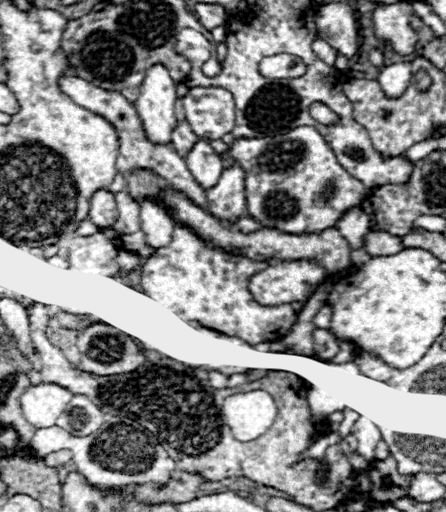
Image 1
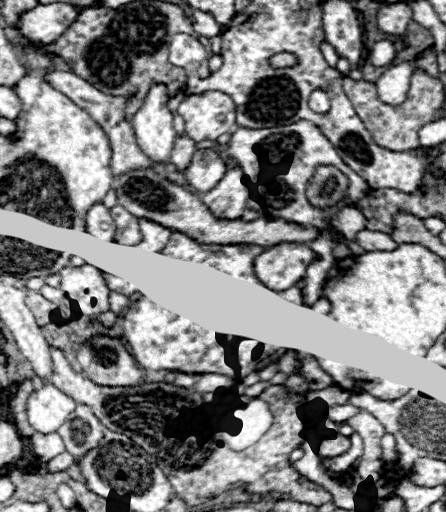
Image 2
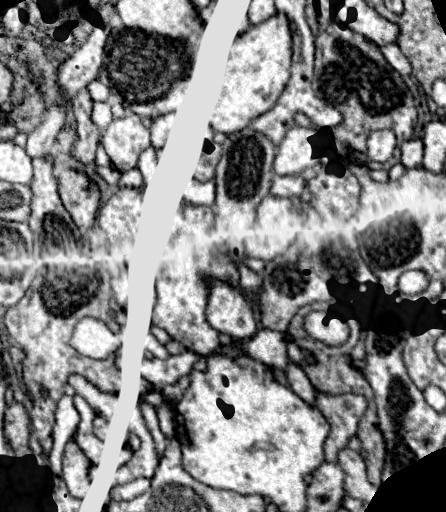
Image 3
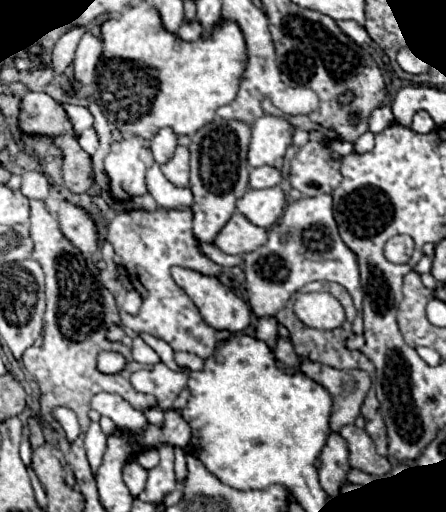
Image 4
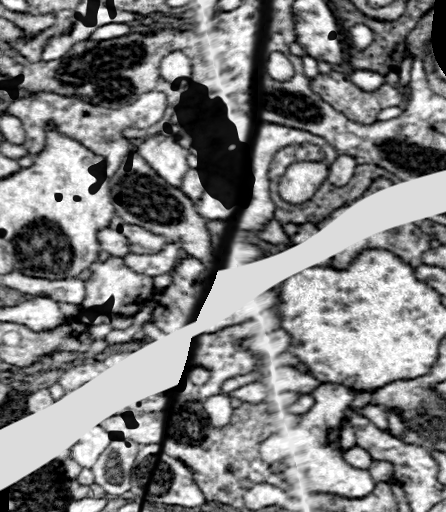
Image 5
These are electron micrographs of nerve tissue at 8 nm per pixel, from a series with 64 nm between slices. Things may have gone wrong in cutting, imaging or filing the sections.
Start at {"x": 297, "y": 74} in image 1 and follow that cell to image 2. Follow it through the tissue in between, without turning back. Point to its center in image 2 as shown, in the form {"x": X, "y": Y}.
{"x": 283, "y": 60}

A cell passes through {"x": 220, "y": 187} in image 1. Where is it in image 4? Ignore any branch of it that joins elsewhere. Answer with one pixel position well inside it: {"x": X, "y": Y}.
{"x": 238, "y": 237}

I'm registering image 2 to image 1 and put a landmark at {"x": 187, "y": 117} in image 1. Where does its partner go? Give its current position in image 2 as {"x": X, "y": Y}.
{"x": 185, "y": 122}

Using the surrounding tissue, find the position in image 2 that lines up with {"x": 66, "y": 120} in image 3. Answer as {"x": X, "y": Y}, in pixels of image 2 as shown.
{"x": 42, "y": 337}

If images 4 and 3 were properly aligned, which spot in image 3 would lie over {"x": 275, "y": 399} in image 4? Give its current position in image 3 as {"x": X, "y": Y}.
{"x": 270, "y": 408}

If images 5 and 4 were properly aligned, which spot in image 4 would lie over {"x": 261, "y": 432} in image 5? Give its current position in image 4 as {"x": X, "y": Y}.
{"x": 113, "y": 381}

